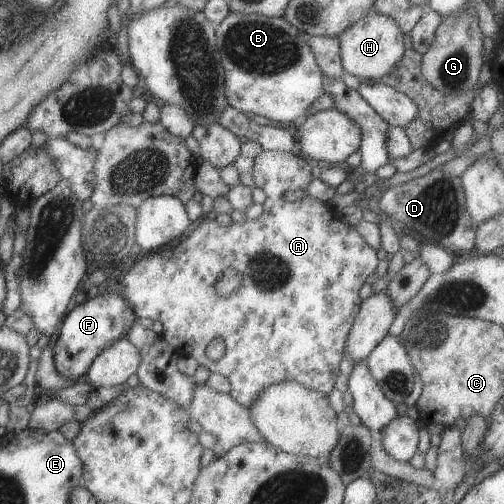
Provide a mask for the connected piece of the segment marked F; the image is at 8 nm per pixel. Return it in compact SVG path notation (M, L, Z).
M102 290L92 299L75 306L69 311L59 327L57 340L52 347L55 370L68 381L80 380L93 359L109 345L125 338L136 316L121 295L109 294Z

